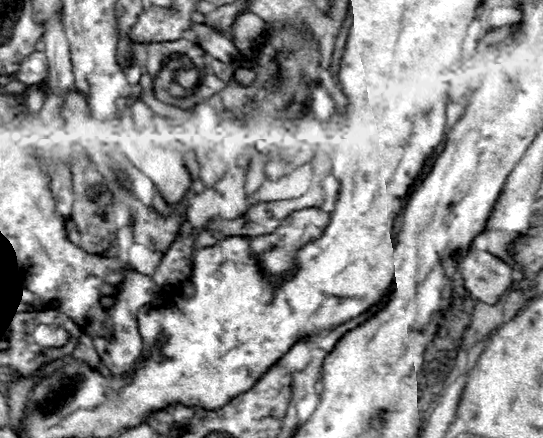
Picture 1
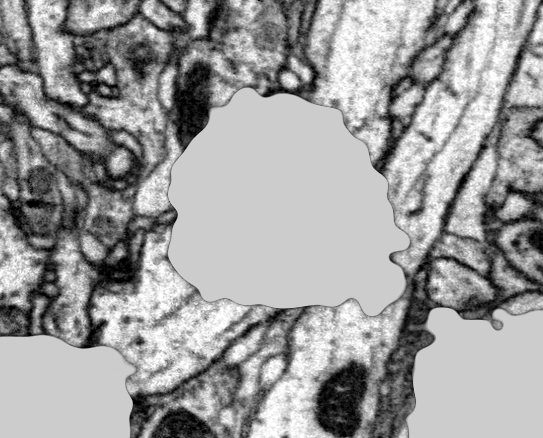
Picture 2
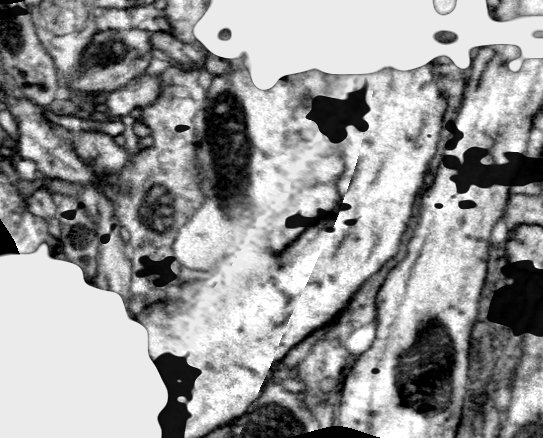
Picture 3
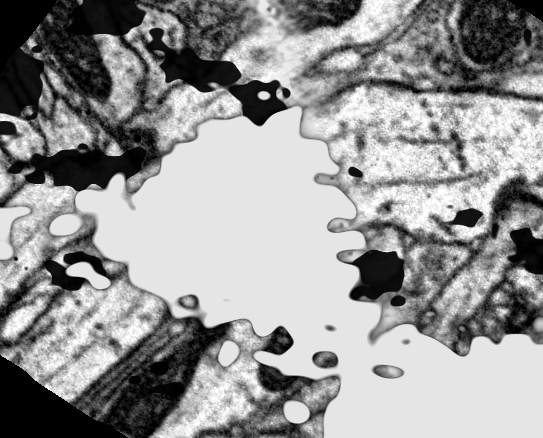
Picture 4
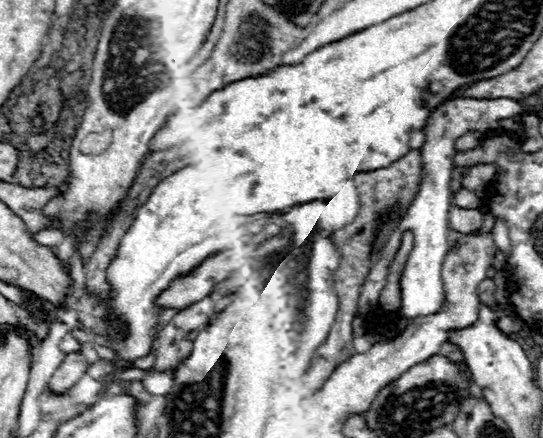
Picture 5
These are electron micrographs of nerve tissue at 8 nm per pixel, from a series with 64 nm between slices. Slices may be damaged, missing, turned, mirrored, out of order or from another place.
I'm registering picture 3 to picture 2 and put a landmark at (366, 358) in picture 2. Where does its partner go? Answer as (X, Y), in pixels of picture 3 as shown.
(446, 328)

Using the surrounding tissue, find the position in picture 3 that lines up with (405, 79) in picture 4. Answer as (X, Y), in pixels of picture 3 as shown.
(309, 351)

